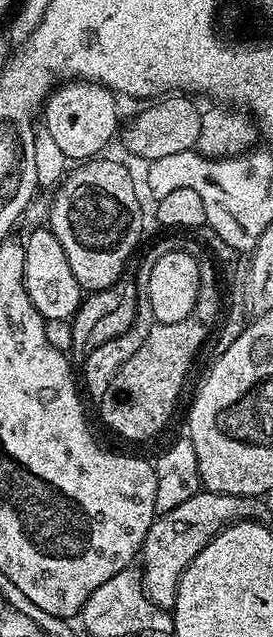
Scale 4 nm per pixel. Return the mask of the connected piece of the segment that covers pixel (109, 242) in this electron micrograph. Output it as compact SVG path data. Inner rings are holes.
M90 159L68 170L61 184L56 186L53 206L49 209L48 228L53 230L55 239L63 243L67 263L71 263L71 275L81 284L82 290L106 289L126 272L129 256L141 237L141 205L137 202L137 189L133 177L125 165L117 161Z

